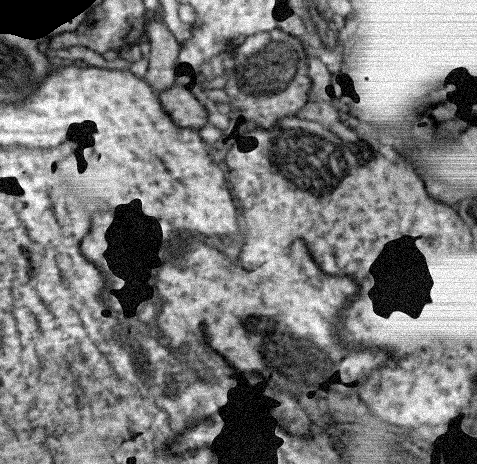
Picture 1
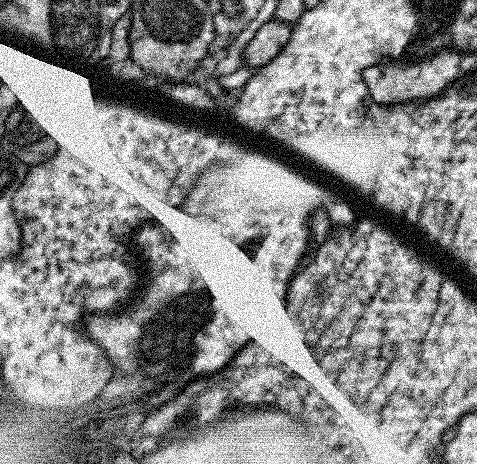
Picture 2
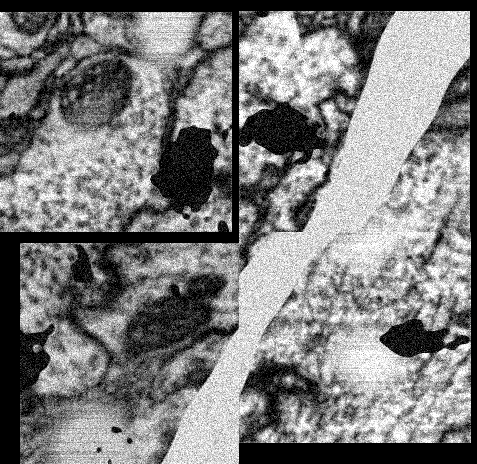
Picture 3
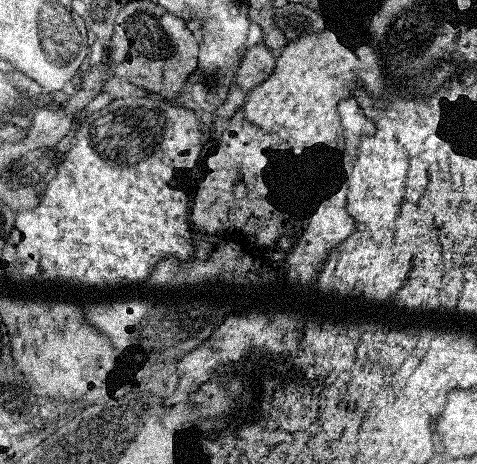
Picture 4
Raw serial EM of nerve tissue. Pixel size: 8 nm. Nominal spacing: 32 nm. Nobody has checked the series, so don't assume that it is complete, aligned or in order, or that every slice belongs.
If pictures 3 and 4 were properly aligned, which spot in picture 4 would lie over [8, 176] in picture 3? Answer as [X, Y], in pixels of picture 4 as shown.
[33, 210]

